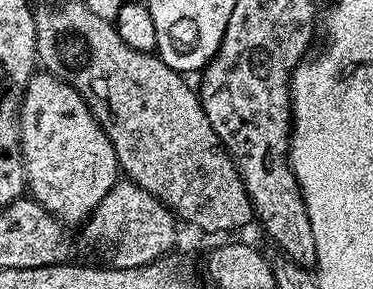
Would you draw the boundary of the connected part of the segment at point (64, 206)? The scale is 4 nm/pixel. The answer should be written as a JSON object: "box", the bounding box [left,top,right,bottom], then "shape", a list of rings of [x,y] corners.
{"box":[18,71,120,222],"shape":[[[45,71],[35,72],[22,97],[22,108],[18,111],[18,130],[22,140],[22,166],[26,172],[29,196],[39,201],[59,222],[85,222],[100,199],[104,199],[104,195],[108,195],[108,191],[120,179],[116,151],[86,106],[86,100],[67,81],[61,81],[59,77]]]}

